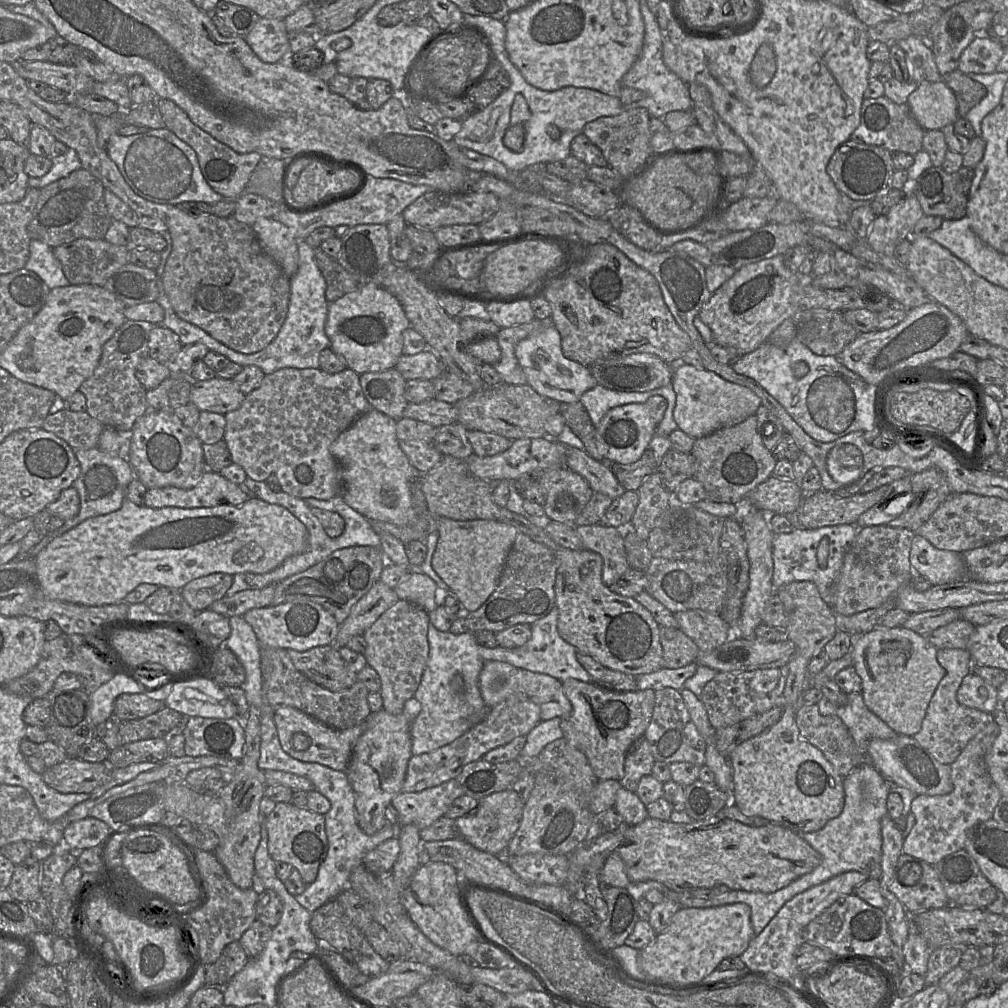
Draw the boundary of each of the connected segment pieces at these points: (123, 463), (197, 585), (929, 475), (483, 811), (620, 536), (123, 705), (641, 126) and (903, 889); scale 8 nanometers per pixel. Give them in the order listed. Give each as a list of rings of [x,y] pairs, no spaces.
[[[99,448],[88,450],[74,450],[80,463],[80,473],[73,482],[80,497],[79,513],[73,520],[64,523],[55,533],[62,535],[88,518],[109,514],[121,508],[126,495],[127,486],[135,478],[134,471],[127,459],[110,456]]]
[[[211,573],[187,583],[181,593],[188,605],[195,611],[201,612],[223,598],[231,587],[233,575],[226,573]]]
[[[937,467],[911,474],[911,486],[915,500],[905,513],[887,525],[916,532],[952,492],[944,474]]]
[[[512,788],[480,799],[476,808],[455,819],[459,837],[479,850],[503,856],[520,825],[525,803]]]
[[[603,523],[576,526],[583,549],[597,552],[603,558],[602,579],[610,587],[629,568],[623,529]]]
[[[144,693],[120,694],[113,704],[113,717],[119,721],[136,720],[164,707],[164,701],[151,699]]]
[[[631,108],[616,116],[599,117],[587,123],[582,132],[601,150],[608,166],[623,178],[640,166],[653,152],[650,144],[650,117],[645,108]]]
[[[907,854],[898,857],[888,888],[909,914],[950,905],[934,866]]]

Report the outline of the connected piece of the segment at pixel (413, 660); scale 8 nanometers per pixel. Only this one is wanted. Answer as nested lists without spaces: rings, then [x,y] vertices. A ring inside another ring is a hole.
[[[399,599],[362,634],[366,641],[363,655],[380,677],[383,709],[389,714],[402,713],[405,702],[414,696],[420,684],[429,655],[429,623],[428,612],[423,608]]]

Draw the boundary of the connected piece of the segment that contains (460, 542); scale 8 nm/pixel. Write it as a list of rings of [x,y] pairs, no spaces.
[[[435,519],[439,538],[432,557],[432,568],[445,582],[449,592],[461,603],[463,613],[480,608],[497,588],[518,529],[496,520]]]

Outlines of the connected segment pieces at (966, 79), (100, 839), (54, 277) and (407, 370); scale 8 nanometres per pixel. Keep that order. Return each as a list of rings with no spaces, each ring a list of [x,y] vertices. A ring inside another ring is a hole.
[[[959,69],[943,75],[943,80],[956,97],[958,117],[965,117],[967,112],[987,94],[984,85],[973,80],[968,74],[961,72]]]
[[[87,817],[69,824],[63,833],[63,844],[74,852],[87,848],[102,846],[114,829],[103,821]]]
[[[31,239],[29,252],[25,269],[36,273],[50,289],[70,285],[60,261],[53,254],[53,248],[39,240]]]
[[[426,349],[412,356],[402,355],[395,368],[406,380],[433,380],[446,371],[439,357],[431,349]]]

